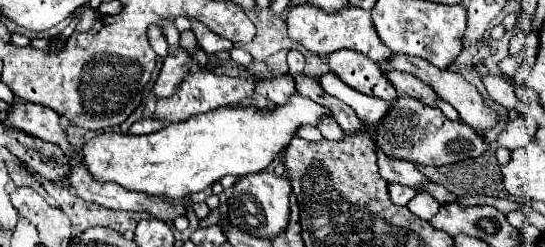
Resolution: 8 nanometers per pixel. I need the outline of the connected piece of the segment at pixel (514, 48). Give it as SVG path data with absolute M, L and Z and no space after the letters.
M518 30L518 32L510 38L510 48L508 48L510 56L518 56L518 54L520 54L520 50L522 50L522 46L524 46L524 38L526 38L526 32L522 32L522 30Z

